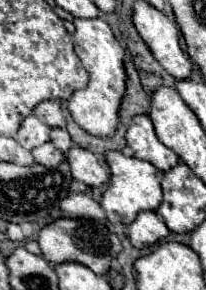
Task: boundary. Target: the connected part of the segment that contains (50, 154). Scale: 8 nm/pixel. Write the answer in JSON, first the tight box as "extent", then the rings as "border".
{"extent":[31,143,65,169],"border":[[[43,143],[43,145],[35,147],[31,153],[33,153],[33,157],[35,157],[37,163],[41,163],[41,165],[45,165],[49,169],[59,167],[63,163],[63,159],[65,159],[63,153],[53,143]]]}

